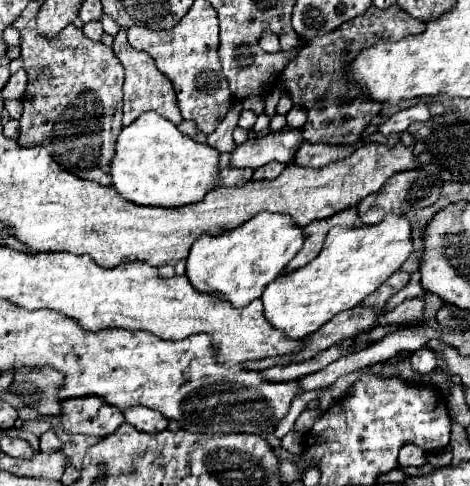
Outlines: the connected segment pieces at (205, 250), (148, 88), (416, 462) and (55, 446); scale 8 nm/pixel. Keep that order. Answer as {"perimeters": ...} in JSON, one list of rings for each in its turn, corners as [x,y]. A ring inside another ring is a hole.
{"perimeters":[[[[259,212],[243,226],[219,234],[203,234],[195,240],[187,256],[185,274],[199,292],[219,294],[235,308],[243,308],[259,298],[263,288],[285,270],[287,262],[303,248],[303,242],[303,230],[291,220],[291,216]]],[[[119,28],[117,36],[113,38],[113,50],[117,54],[117,58],[121,60],[121,64],[125,66],[125,84],[123,84],[123,126],[131,124],[141,112],[147,110],[155,110],[157,114],[165,116],[167,120],[171,120],[173,124],[181,122],[181,112],[177,108],[177,100],[175,100],[175,92],[173,92],[173,84],[171,80],[167,80],[167,76],[163,76],[163,72],[157,70],[155,62],[151,60],[151,56],[147,52],[135,50],[129,42],[127,42],[127,30]]],[[[405,444],[399,452],[399,466],[415,466],[421,468],[427,464],[427,456],[421,448],[415,448],[411,444]]],[[[47,430],[41,438],[39,438],[39,448],[41,448],[41,452],[55,452],[55,450],[59,450],[59,438],[57,438],[57,434],[53,432],[53,430]]]]}

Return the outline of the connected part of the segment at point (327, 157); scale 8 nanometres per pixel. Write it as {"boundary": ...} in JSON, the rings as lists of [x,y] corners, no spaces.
{"boundary":[[[303,142],[299,146],[299,150],[295,152],[293,164],[309,166],[309,168],[321,168],[329,162],[337,162],[337,160],[345,158],[351,152],[355,152],[353,146],[327,146],[327,144]]]}

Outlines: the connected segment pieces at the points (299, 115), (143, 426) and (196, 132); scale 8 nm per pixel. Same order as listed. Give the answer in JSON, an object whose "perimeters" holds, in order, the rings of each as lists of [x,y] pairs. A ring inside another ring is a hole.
{"perimeters":[[[[293,106],[287,114],[287,118],[293,118],[293,128],[301,128],[307,122],[307,112],[303,106]]],[[[131,406],[127,410],[123,410],[123,416],[125,416],[125,422],[135,426],[137,430],[141,432],[147,432],[147,434],[155,434],[155,432],[161,432],[167,428],[167,420],[151,410],[151,408],[143,408],[143,406]]],[[[183,120],[177,128],[179,128],[179,132],[187,134],[189,138],[193,138],[193,140],[197,140],[197,142],[205,142],[205,134],[197,128],[195,122],[191,122],[191,120]]]]}

